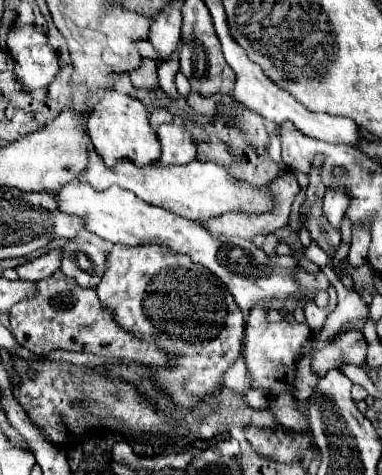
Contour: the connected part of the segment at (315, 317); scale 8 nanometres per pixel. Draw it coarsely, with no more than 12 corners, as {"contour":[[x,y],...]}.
{"contour":[[315,301],[305,305],[305,319],[311,331],[323,327],[329,311],[319,309]]}

